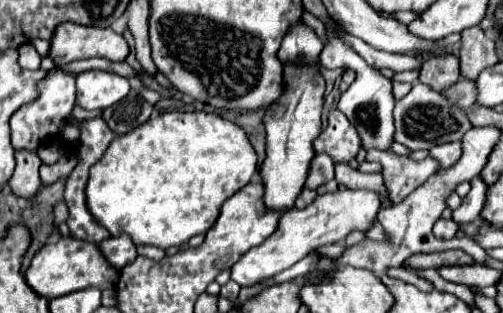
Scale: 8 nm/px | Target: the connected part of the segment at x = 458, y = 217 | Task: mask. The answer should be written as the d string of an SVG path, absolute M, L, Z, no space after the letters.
M475 177L471 181L469 195L463 199L461 207L453 211L453 217L451 219L457 225L465 225L465 223L471 223L471 221L479 219L479 213L483 209L483 199L485 199L485 183L479 177Z

